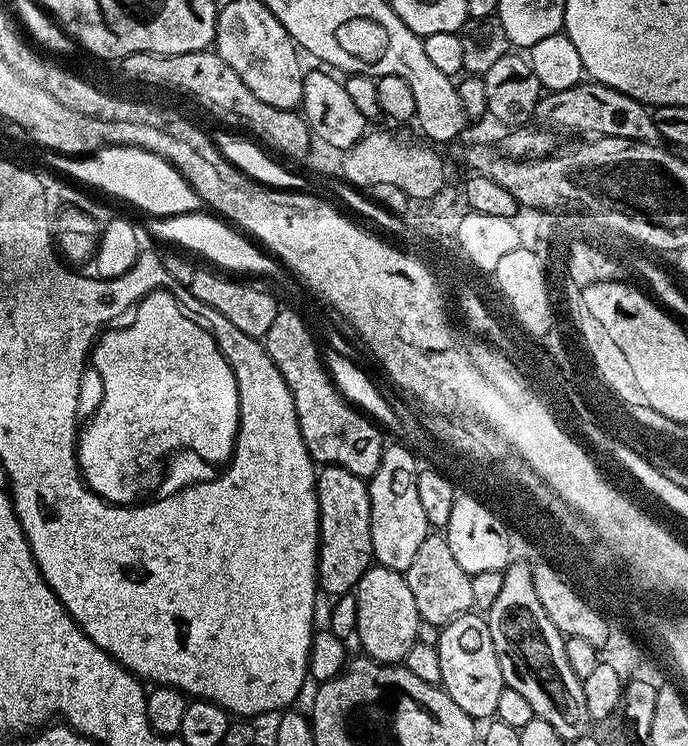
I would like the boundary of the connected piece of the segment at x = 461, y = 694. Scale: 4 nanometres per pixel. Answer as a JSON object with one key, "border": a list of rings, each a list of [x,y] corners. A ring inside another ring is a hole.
{"border":[[[475,611],[463,612],[449,624],[439,629],[440,640],[435,641],[438,662],[442,665],[440,684],[462,710],[477,722],[495,717],[498,698],[506,687],[502,670],[498,666],[498,654],[494,650],[494,638],[490,638],[487,619]]]}

